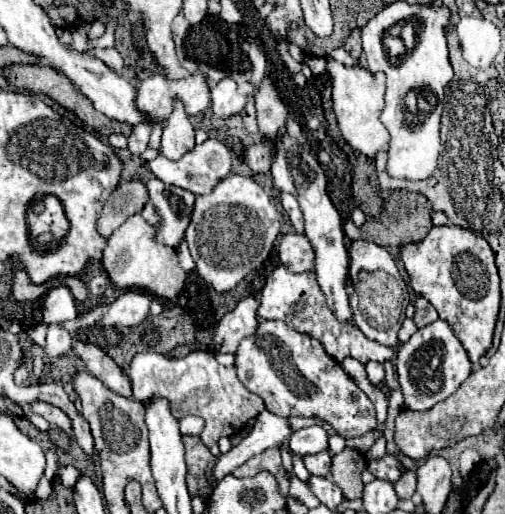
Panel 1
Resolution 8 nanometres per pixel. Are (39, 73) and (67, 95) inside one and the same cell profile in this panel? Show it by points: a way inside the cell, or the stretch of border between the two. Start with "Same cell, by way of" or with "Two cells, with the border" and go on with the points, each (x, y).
Same cell, by way of (56, 80)

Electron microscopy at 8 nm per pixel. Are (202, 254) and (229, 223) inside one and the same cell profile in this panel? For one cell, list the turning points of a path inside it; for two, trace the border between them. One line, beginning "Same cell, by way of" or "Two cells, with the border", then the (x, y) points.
Same cell, by way of (212, 239)

